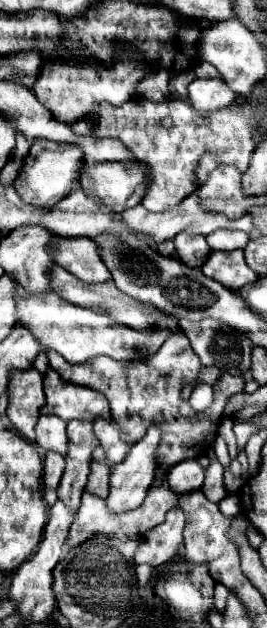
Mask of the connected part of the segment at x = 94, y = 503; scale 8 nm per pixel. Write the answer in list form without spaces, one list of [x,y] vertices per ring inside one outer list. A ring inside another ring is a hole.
[[[153,480],[149,492],[147,492],[147,498],[145,502],[131,510],[131,512],[123,512],[123,514],[115,514],[115,512],[109,512],[107,504],[103,498],[99,498],[97,494],[89,494],[89,492],[83,492],[83,498],[81,498],[81,506],[79,506],[79,512],[75,516],[75,522],[71,524],[71,534],[67,538],[67,544],[69,546],[75,546],[75,544],[81,544],[89,538],[93,538],[95,534],[105,534],[109,538],[121,538],[121,540],[127,540],[127,538],[141,538],[145,532],[149,532],[151,528],[155,528],[157,524],[161,524],[165,520],[165,514],[179,506],[179,494],[175,490],[169,488],[167,480]]]

